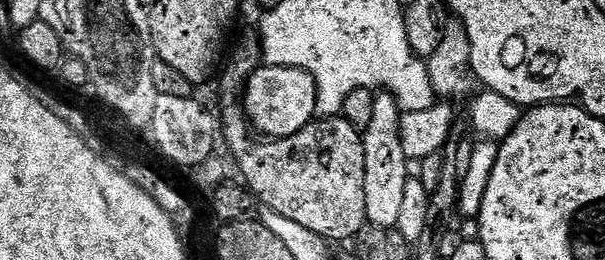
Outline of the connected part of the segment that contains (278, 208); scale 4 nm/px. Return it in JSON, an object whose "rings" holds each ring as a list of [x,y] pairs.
{"rings":[[[256,32],[245,33],[241,42],[233,49],[229,62],[225,65],[225,74],[221,77],[221,117],[219,113],[219,133],[229,144],[231,152],[237,156],[237,165],[241,168],[240,180],[246,189],[264,208],[283,215],[283,219],[292,219],[299,227],[307,227],[307,231],[315,231],[315,235],[325,238],[326,242],[353,239],[367,222],[367,195],[365,194],[365,143],[362,134],[351,122],[338,115],[324,119],[314,119],[310,125],[303,127],[290,137],[265,139],[262,145],[249,145],[245,138],[247,119],[239,104],[239,90],[249,80],[251,74],[261,68],[261,38]]]}

